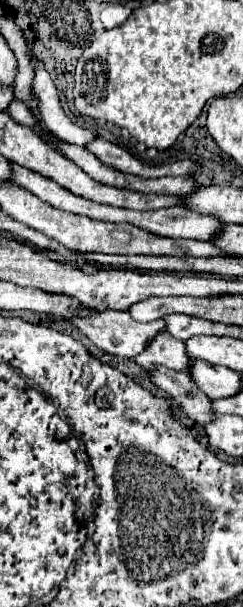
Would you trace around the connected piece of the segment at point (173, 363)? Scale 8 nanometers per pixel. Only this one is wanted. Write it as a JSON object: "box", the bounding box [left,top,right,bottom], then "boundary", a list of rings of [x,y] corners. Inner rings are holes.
{"box":[135,332,189,372],"boundary":[[[167,332],[157,334],[157,338],[153,338],[153,342],[149,344],[149,350],[143,350],[141,354],[137,354],[135,362],[143,368],[151,368],[155,364],[163,364],[165,368],[181,370],[181,372],[187,372],[189,368],[185,344]]]}

